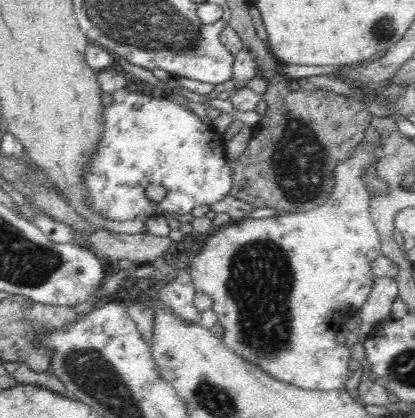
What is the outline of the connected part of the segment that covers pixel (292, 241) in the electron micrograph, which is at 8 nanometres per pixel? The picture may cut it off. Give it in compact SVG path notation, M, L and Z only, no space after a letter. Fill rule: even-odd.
M363 141L363 145L356 152L356 155L345 162L341 162L337 169L335 169L335 187L333 193L327 203L320 205L313 212L307 213L279 213L277 216L266 217L265 219L245 217L242 220L237 220L229 223L227 226L218 228L213 231L213 235L205 243L205 247L201 249L201 253L186 261L186 259L178 259L174 263L175 269L179 269L185 264L191 266L191 276L193 276L193 283L197 288L197 292L206 293L212 301L210 307L217 315L217 322L219 327L224 327L225 332L222 335L222 345L226 349L237 353L238 357L252 363L253 366L261 369L261 372L267 373L277 381L283 383L291 383L295 387L303 390L340 390L345 388L345 383L349 379L349 361L353 357L353 347L349 347L349 343L341 341L344 333L343 319L350 313L358 313L359 309L367 303L371 297L371 289L377 281L377 276L373 273L373 261L377 257L384 257L383 250L381 250L380 235L373 220L370 218L369 206L370 197L362 183L362 171L371 163L375 163L380 158L377 153L380 152L375 144L369 141Z

